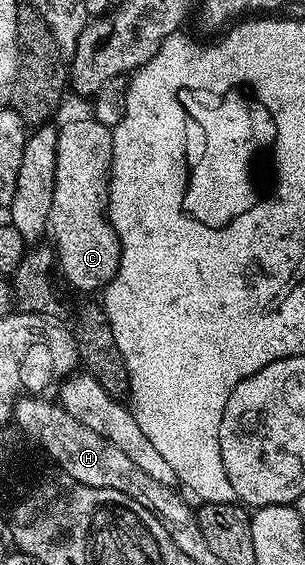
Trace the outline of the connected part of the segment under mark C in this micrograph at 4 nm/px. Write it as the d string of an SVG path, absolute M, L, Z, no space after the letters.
M93 117L75 119L59 127L57 173L49 235L59 257L64 280L79 291L102 292L113 281L121 261L121 245L107 217L107 198L111 192L113 165L112 128Z

